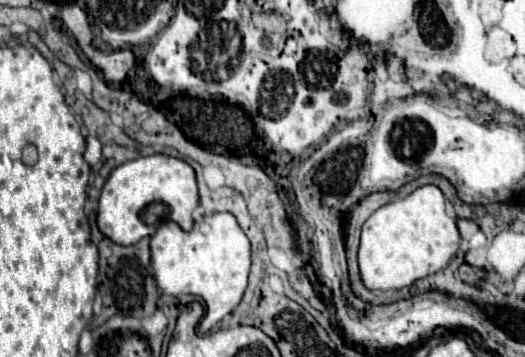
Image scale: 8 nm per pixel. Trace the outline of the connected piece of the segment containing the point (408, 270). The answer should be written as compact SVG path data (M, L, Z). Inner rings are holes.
M420 186L402 200L378 208L362 226L360 274L370 290L398 290L446 268L460 246L456 220L444 210L444 194L438 186Z

